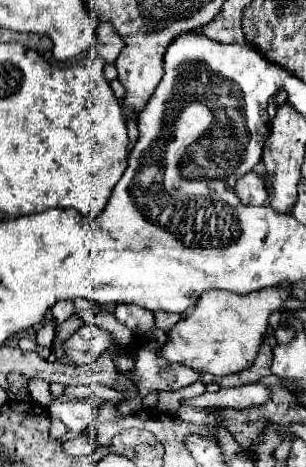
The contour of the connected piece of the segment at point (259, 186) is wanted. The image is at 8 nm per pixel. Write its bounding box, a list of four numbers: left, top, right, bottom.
[235,171,267,205]

